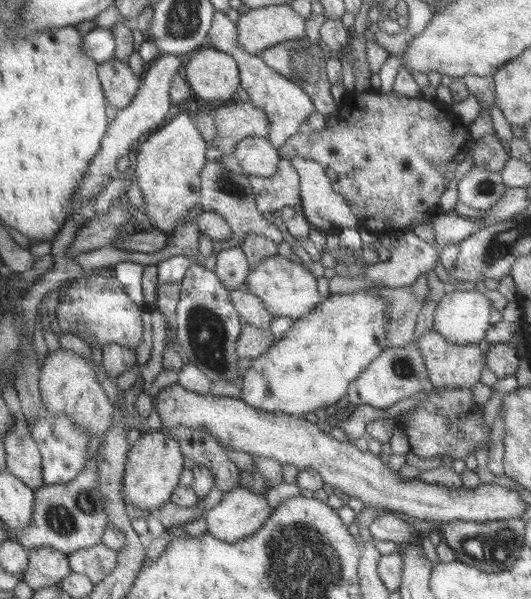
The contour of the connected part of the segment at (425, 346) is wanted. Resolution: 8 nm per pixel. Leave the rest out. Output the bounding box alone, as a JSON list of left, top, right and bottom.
[418,329,487,389]

